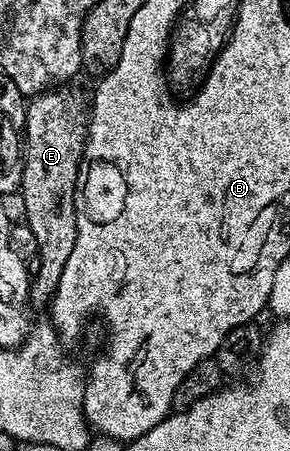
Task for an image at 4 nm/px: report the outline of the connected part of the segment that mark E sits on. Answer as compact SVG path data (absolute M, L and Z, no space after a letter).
M48 91L41 93L38 96L32 98L27 104L26 113L26 127L23 131L24 147L23 147L23 183L21 186L21 194L23 193L23 213L25 216L25 224L32 229L33 233L37 237L37 247L39 253L37 256L39 265L39 285L37 281L37 289L44 293L44 295L50 295L55 292L57 283L59 282L59 276L61 271L65 271L65 259L69 259L69 254L73 251L73 243L77 239L77 215L75 214L75 194L77 192L77 186L81 180L81 162L83 160L83 146L85 144L85 133L81 128L77 129L76 123L73 121L73 115L69 107L69 103L65 96L59 94L59 91Z

